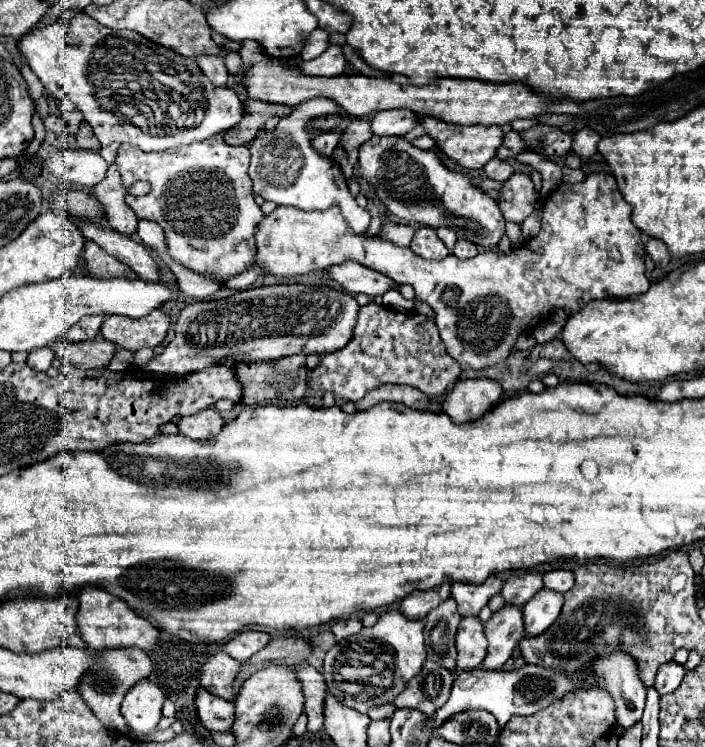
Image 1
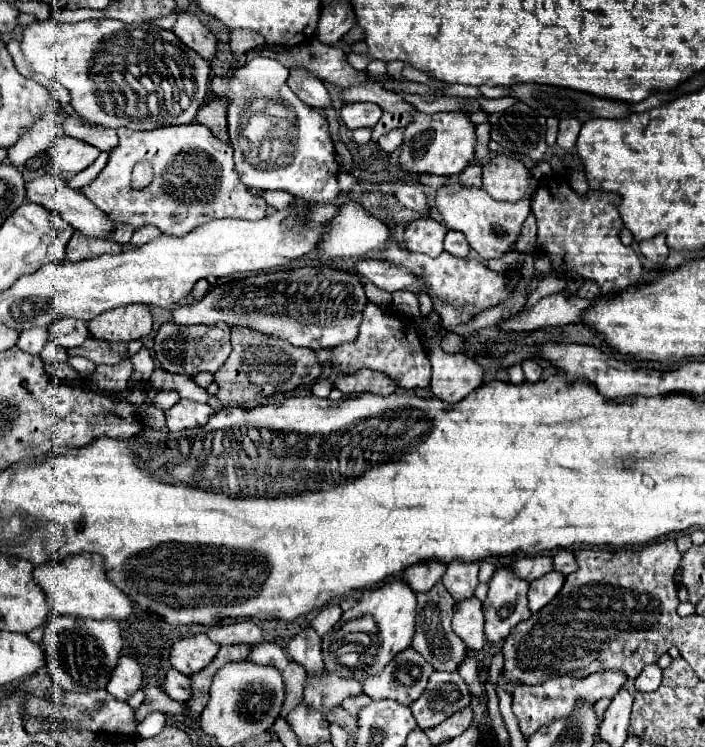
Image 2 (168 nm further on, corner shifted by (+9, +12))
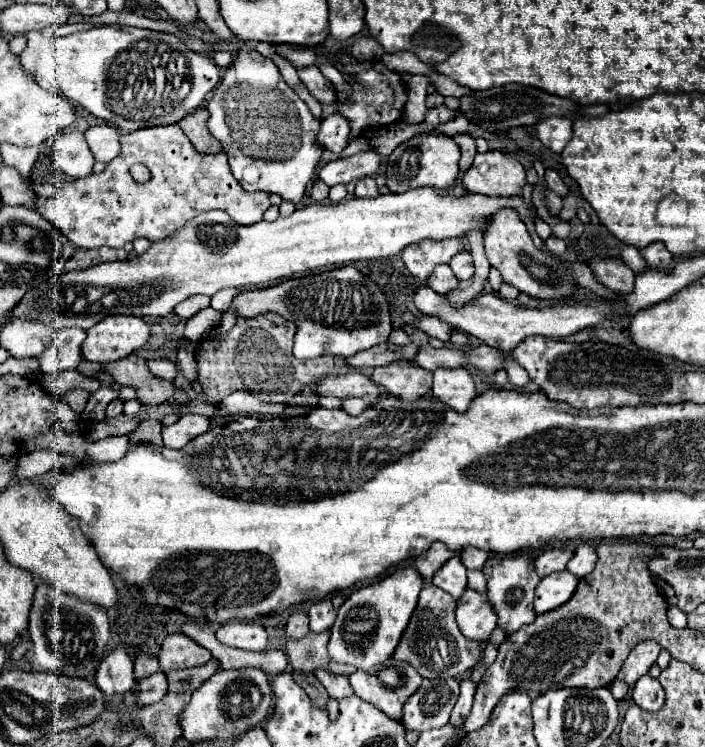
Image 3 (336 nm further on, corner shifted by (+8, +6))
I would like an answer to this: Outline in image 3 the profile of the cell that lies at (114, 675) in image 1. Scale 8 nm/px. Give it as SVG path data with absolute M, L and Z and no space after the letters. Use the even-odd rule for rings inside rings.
M38 582L28 620L34 662L40 670L62 672L70 678L78 676L94 680L94 672L110 640L110 624L104 608L92 606L92 602L80 602L80 598L74 594L56 594L52 586Z

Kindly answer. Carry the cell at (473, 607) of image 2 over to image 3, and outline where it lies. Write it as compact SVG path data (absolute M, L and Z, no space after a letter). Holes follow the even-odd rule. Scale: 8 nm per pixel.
M468 588L458 600L456 622L466 638L486 642L496 628L496 612L486 594L478 594Z

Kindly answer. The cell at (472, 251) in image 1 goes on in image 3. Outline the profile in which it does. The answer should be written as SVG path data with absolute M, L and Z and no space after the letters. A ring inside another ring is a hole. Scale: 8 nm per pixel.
M464 250L464 252L456 254L450 262L450 268L452 268L452 272L458 280L470 280L472 274L474 274L474 262L472 262L470 252Z

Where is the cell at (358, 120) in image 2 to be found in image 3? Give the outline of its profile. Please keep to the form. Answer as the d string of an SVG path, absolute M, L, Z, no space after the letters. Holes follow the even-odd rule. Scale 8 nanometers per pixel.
M330 114L328 118L322 120L316 142L320 142L320 146L324 146L326 150L332 150L338 154L346 148L348 134L350 134L348 120L342 118L340 114Z

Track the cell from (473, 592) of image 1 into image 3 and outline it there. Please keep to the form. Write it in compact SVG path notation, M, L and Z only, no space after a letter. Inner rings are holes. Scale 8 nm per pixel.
M458 556L450 558L434 576L432 576L432 584L436 584L438 588L442 588L444 592L452 594L456 600L464 594L466 590L466 568L460 562Z

